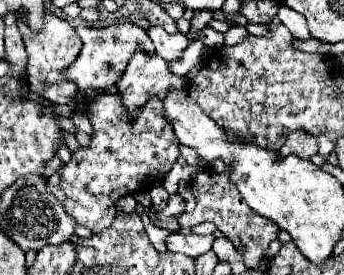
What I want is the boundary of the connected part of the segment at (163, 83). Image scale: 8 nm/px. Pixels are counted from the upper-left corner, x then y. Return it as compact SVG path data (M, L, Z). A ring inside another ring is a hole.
M141 49L135 51L117 85L125 107L129 109L129 117L135 117L137 107L153 95L165 97L169 89L187 89L185 77L175 75L163 57L157 53L149 55Z

